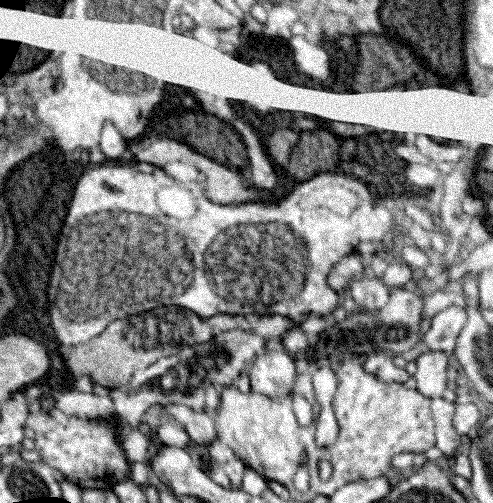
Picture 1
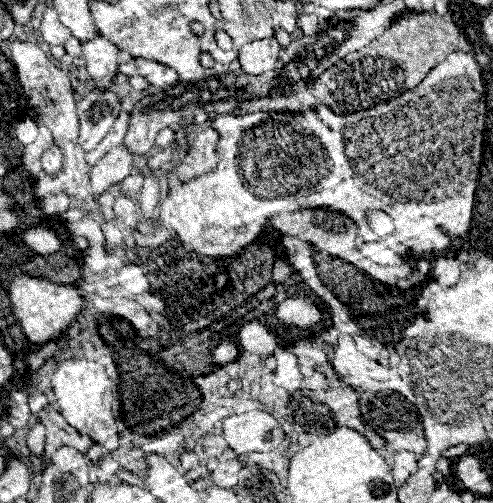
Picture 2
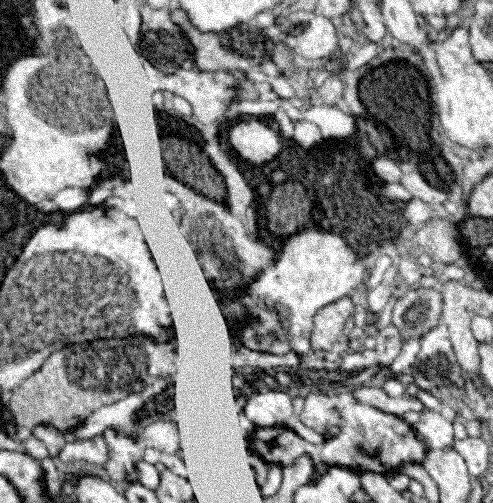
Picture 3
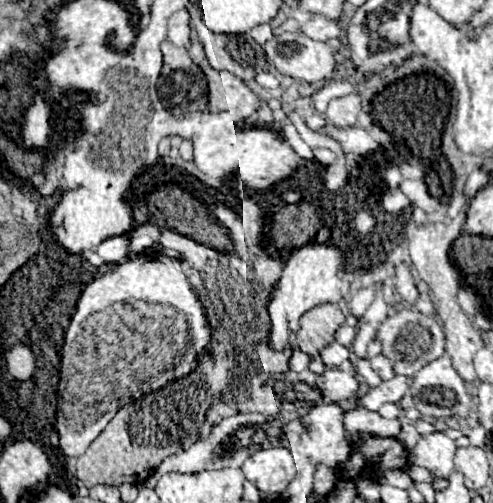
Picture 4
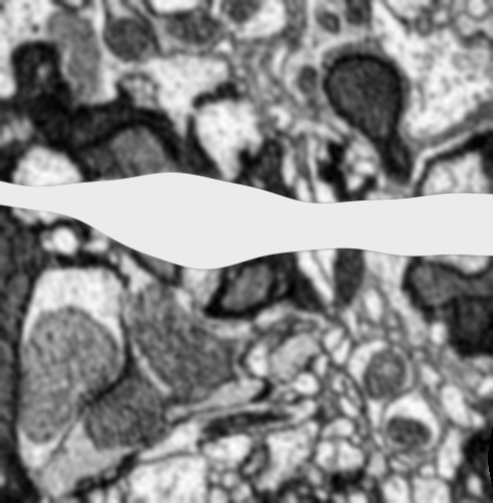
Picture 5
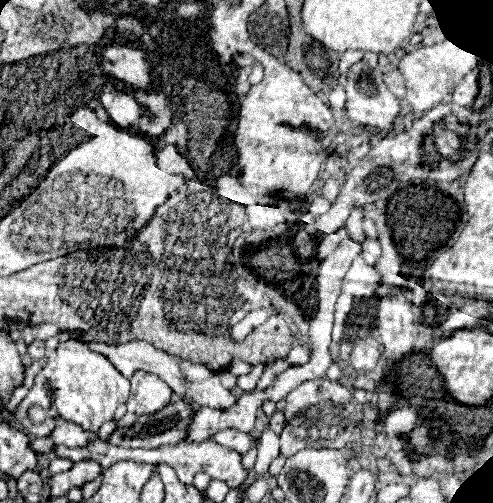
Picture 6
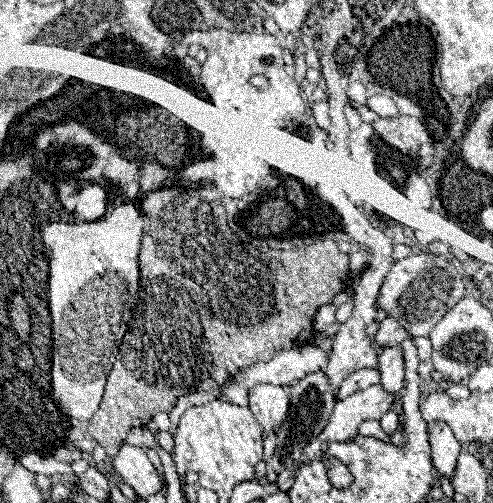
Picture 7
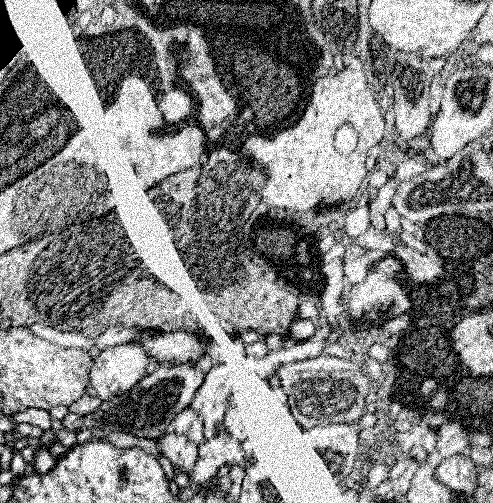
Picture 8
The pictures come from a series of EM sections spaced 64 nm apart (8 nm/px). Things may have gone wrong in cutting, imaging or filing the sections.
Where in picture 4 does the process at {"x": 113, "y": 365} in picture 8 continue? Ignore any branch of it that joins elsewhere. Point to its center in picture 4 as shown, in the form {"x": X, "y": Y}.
{"x": 271, "y": 469}

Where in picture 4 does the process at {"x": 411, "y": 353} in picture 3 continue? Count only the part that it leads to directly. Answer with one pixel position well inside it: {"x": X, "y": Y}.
{"x": 390, "y": 393}

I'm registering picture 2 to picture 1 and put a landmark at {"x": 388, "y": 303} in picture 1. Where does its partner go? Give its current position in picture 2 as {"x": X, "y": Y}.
{"x": 152, "y": 137}

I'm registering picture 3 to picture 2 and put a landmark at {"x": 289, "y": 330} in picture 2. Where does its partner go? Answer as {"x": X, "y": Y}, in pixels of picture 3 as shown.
{"x": 266, "y": 126}

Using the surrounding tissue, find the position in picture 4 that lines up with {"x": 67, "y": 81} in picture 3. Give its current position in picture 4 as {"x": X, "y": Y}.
{"x": 117, "y": 126}

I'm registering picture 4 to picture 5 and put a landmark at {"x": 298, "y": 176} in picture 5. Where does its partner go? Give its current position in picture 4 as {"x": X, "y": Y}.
{"x": 337, "y": 190}

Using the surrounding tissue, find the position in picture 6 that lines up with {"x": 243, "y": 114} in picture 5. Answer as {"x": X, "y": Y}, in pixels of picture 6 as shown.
{"x": 305, "y": 163}

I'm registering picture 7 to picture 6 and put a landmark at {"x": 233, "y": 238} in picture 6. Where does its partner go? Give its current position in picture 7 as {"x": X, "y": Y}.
{"x": 228, "y": 216}

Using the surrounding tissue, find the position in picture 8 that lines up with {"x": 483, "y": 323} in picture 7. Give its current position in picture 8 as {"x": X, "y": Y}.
{"x": 345, "y": 456}

